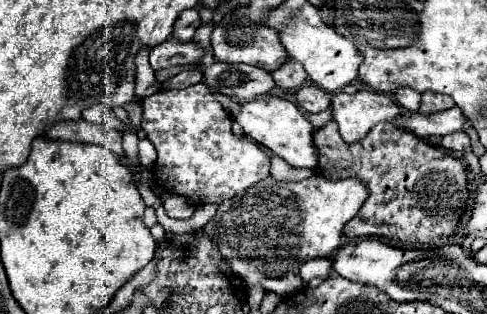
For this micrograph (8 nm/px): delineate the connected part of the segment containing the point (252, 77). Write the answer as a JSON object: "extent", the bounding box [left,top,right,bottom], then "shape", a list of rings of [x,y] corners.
{"extent":[204,62,274,102],"shape":[[[214,62],[208,70],[204,70],[204,82],[240,102],[250,102],[274,88],[272,74],[250,64]]]}

